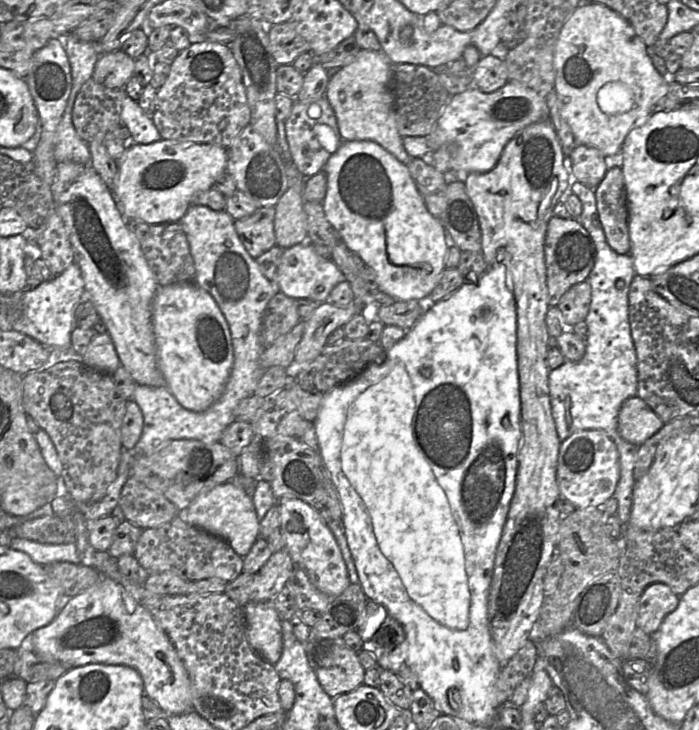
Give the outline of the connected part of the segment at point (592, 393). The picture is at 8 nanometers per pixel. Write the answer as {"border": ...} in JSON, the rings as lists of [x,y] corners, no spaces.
{"border":[[[573,174],[569,175],[569,191],[570,189],[572,189],[572,192],[580,199],[580,201],[582,202],[582,213],[579,217],[579,222],[581,223],[581,225],[589,232],[590,236],[592,237],[595,246],[596,246],[596,251],[597,251],[597,257],[596,257],[596,261],[595,261],[595,265],[588,277],[588,282],[591,285],[591,289],[592,289],[592,298],[591,298],[591,304],[590,304],[590,309],[589,309],[589,313],[585,319],[587,328],[588,328],[588,335],[587,338],[585,340],[586,343],[586,352],[584,357],[582,358],[582,360],[578,361],[578,362],[571,362],[566,360],[564,364],[562,364],[560,367],[555,368],[550,370],[549,373],[549,394],[550,394],[550,402],[551,402],[551,409],[552,409],[552,415],[555,421],[555,425],[556,425],[556,431],[557,431],[557,435],[559,437],[559,440],[562,442],[564,441],[566,438],[568,438],[570,435],[572,435],[574,432],[576,431],[580,431],[580,430],[601,430],[603,432],[605,432],[615,443],[618,453],[619,453],[619,462],[620,462],[620,479],[619,482],[617,484],[616,490],[614,492],[614,497],[617,499],[618,501],[618,509],[617,509],[617,517],[620,519],[621,523],[622,523],[622,527],[623,527],[623,534],[624,534],[624,528],[626,526],[629,525],[629,520],[630,520],[630,515],[631,515],[631,510],[632,510],[632,503],[633,503],[633,491],[634,491],[634,486],[636,484],[636,480],[634,477],[634,468],[635,468],[635,464],[636,464],[636,460],[637,460],[637,454],[638,454],[638,446],[627,442],[626,440],[624,440],[618,431],[618,414],[619,414],[619,410],[621,408],[622,403],[633,396],[637,395],[637,390],[638,390],[638,371],[637,371],[637,355],[636,355],[636,350],[635,350],[635,345],[633,342],[633,338],[631,335],[631,328],[630,328],[630,321],[629,321],[629,291],[630,291],[630,285],[634,279],[634,277],[636,276],[636,271],[634,269],[634,265],[633,265],[633,259],[631,257],[631,255],[626,254],[626,255],[621,255],[616,253],[608,244],[606,237],[605,237],[605,233],[599,218],[599,214],[598,214],[598,210],[597,210],[597,203],[596,203],[596,197],[595,197],[595,191],[594,189],[591,189],[585,185],[583,185],[582,183],[578,182],[577,179],[575,178],[575,176]]]}

